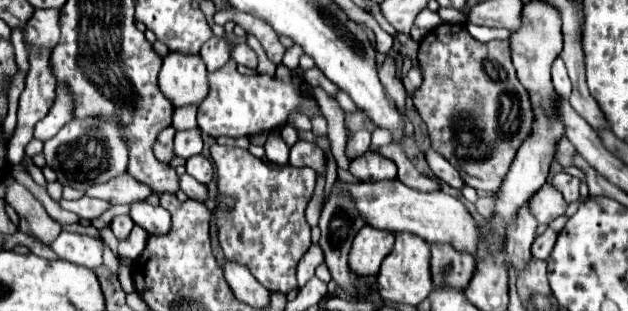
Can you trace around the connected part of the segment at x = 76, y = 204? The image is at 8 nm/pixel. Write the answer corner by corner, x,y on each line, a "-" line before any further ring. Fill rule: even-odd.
82,197
78,201
60,201
60,205
72,213
76,213
80,219
96,219
100,217
110,205
106,201
98,201
98,199
90,199
90,197

